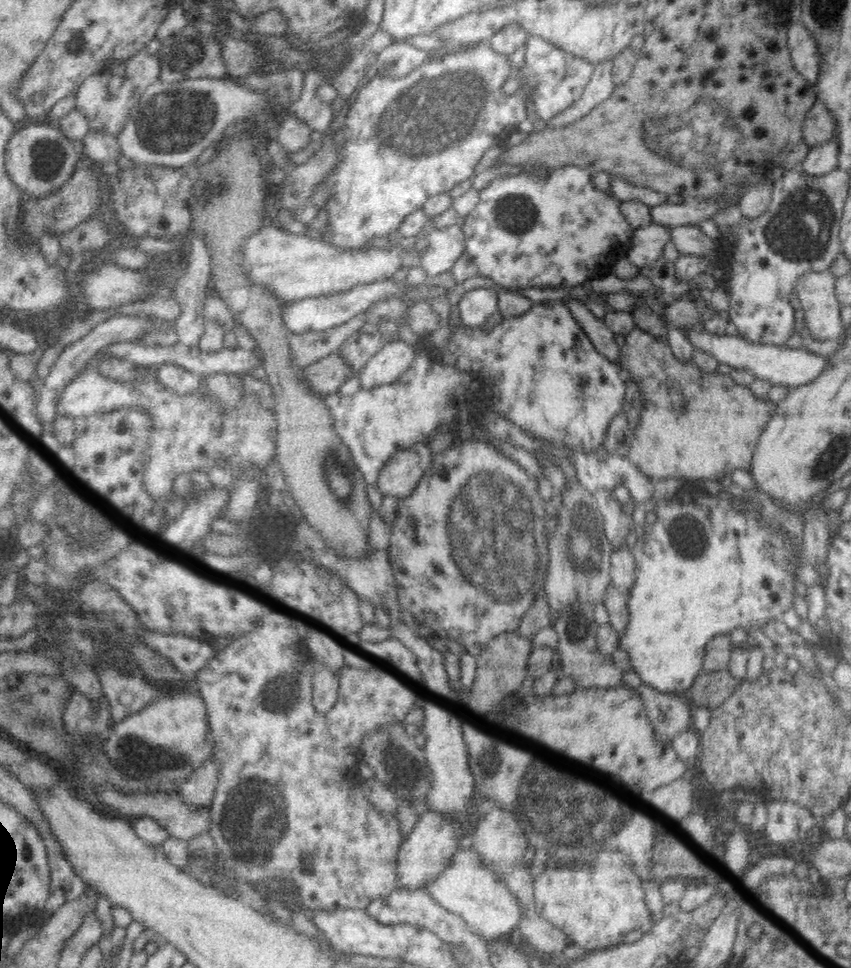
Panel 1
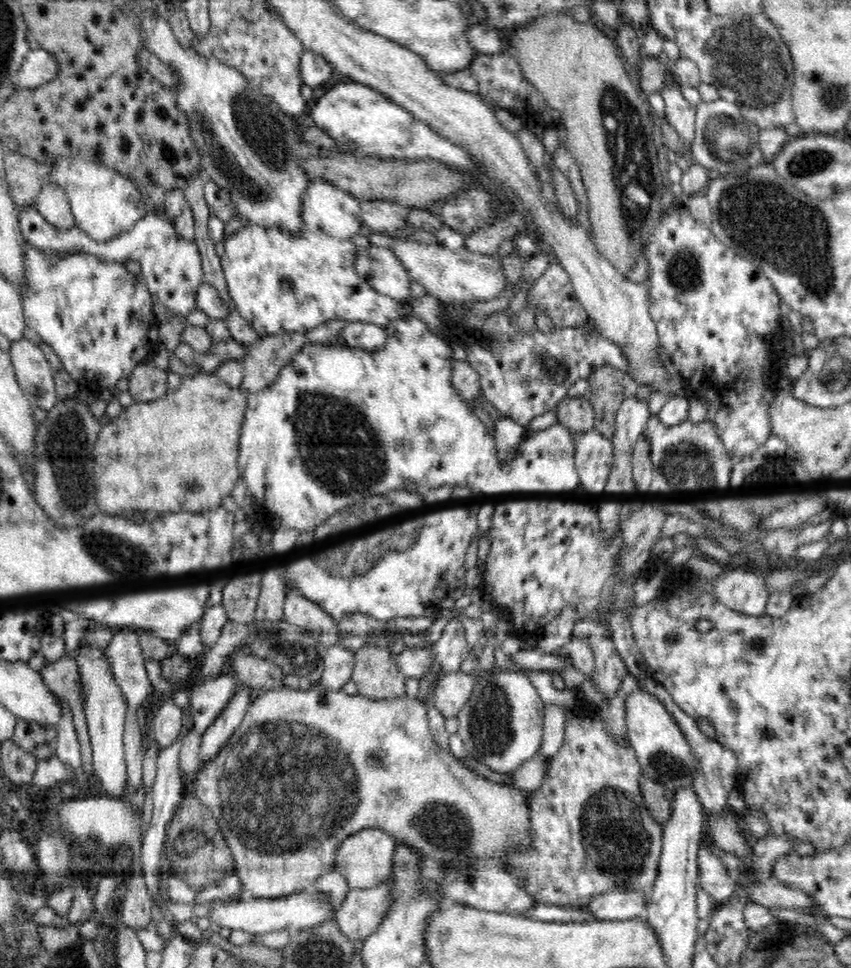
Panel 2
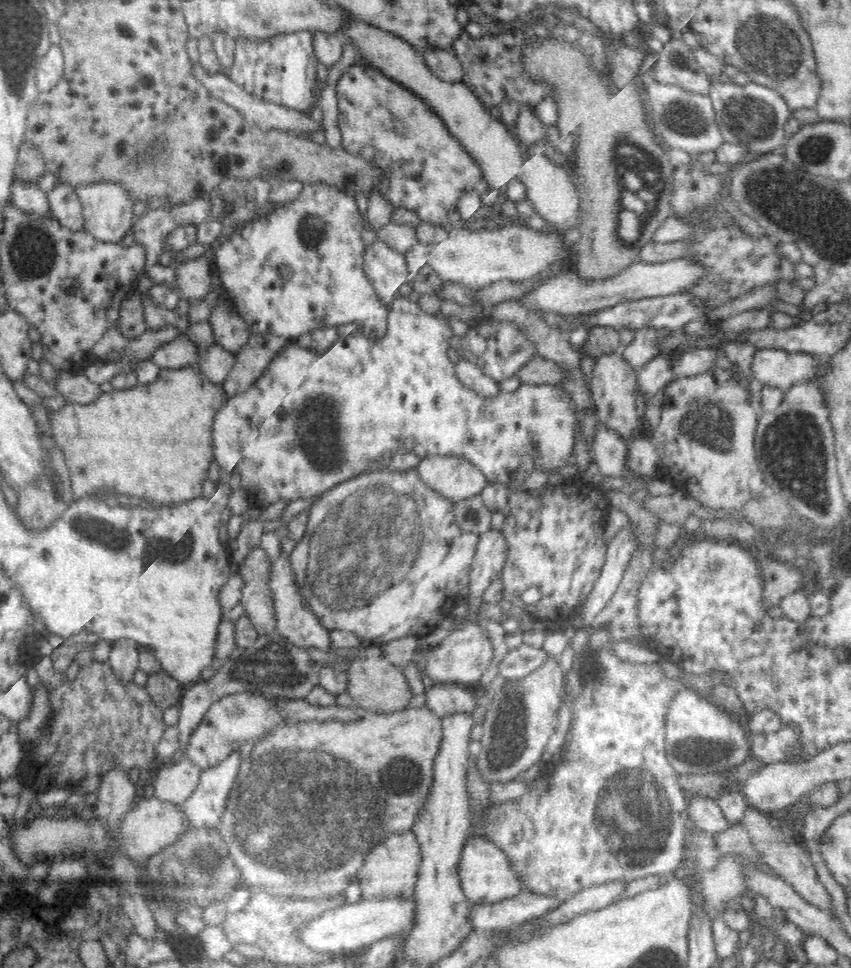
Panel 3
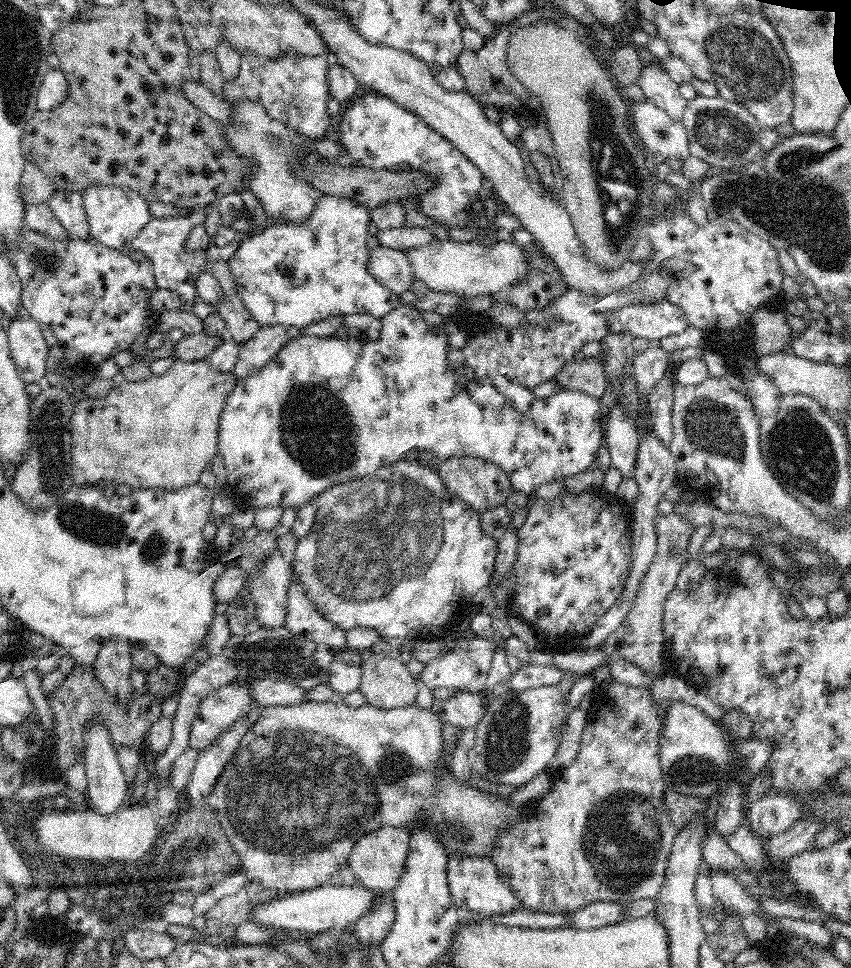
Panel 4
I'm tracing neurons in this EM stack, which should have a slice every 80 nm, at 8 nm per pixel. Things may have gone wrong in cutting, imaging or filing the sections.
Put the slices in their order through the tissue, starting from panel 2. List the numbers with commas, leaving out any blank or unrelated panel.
2, 4, 3, 1

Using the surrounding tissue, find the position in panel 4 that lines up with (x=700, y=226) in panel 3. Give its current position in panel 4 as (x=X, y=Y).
(x=678, y=237)

